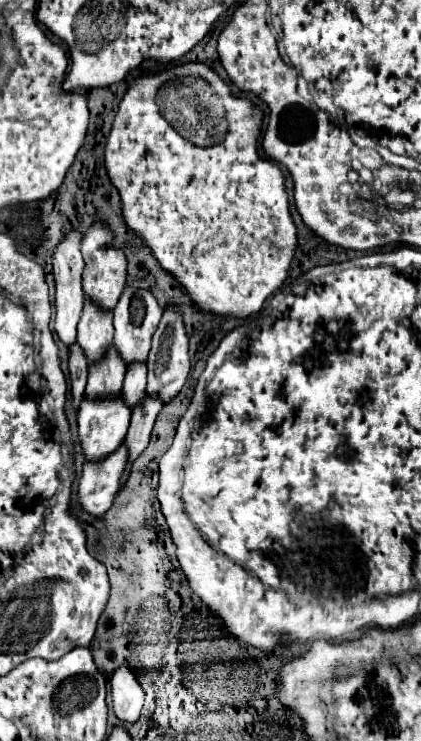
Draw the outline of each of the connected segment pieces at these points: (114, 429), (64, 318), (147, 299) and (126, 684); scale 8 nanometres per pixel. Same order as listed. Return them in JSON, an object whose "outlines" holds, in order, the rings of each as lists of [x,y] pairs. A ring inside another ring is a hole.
{"outlines":[[[[85,397],[79,409],[79,439],[85,461],[99,463],[107,459],[111,453],[115,453],[123,443],[129,419],[131,419],[131,409],[127,409],[121,397],[117,401],[87,401]]],[[[71,231],[55,249],[53,255],[53,275],[55,275],[55,283],[57,283],[57,297],[55,297],[55,307],[57,307],[57,315],[55,315],[55,331],[59,335],[59,339],[71,347],[77,341],[77,323],[81,319],[81,311],[83,311],[83,257],[81,257],[81,233],[79,231]]],[[[125,287],[119,305],[115,307],[115,339],[113,339],[113,347],[119,353],[119,357],[123,359],[125,365],[131,363],[145,363],[149,349],[151,349],[151,337],[161,321],[161,307],[155,301],[155,297],[151,295],[151,291],[147,289],[137,289],[137,287]]],[[[123,663],[111,677],[111,697],[113,711],[121,723],[135,723],[139,719],[145,693],[127,663]]]]}

